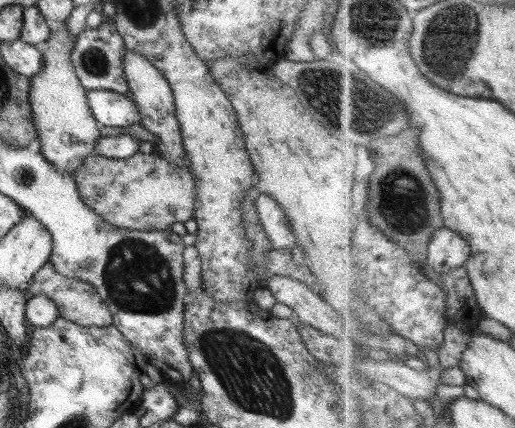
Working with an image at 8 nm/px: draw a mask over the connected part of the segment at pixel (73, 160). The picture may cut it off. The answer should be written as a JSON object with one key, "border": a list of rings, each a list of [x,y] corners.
{"border":[[[51,24],[50,38],[46,40],[48,49],[42,53],[42,72],[30,78],[29,103],[32,107],[35,131],[41,143],[41,154],[57,170],[70,172],[70,175],[82,165],[82,162],[94,153],[96,141],[101,138],[99,123],[92,115],[86,92],[76,75],[70,53],[74,40],[66,30],[66,24]]]}

